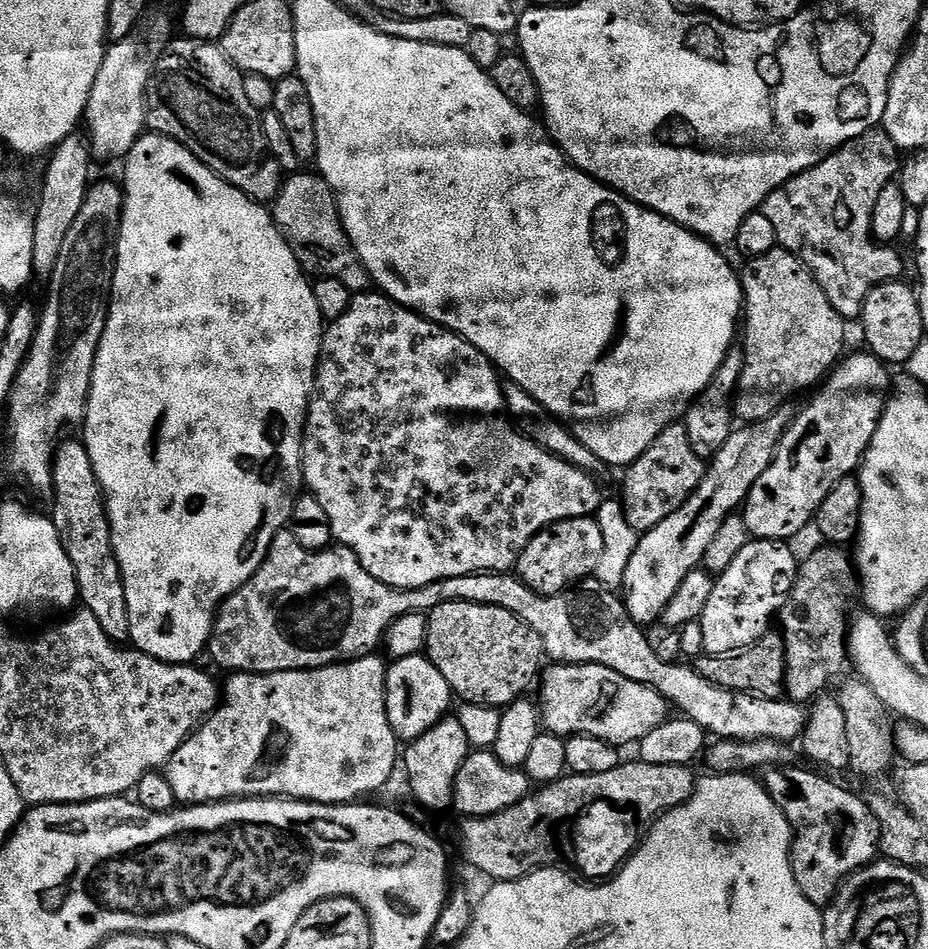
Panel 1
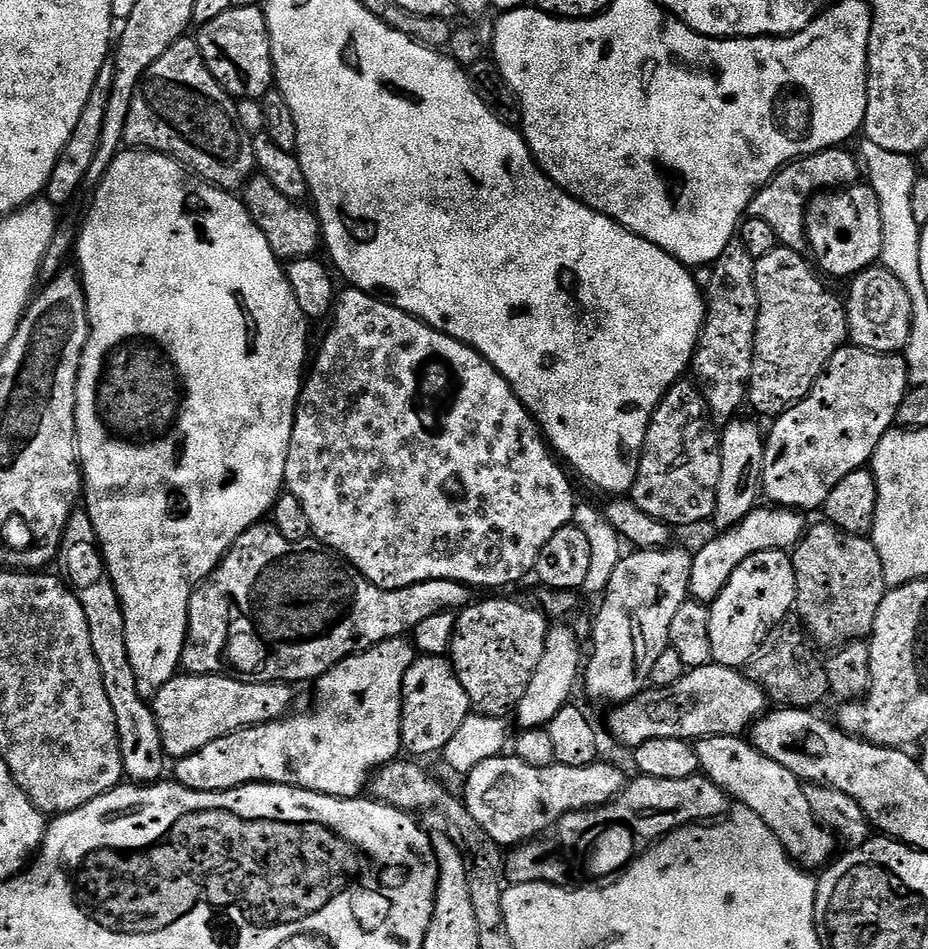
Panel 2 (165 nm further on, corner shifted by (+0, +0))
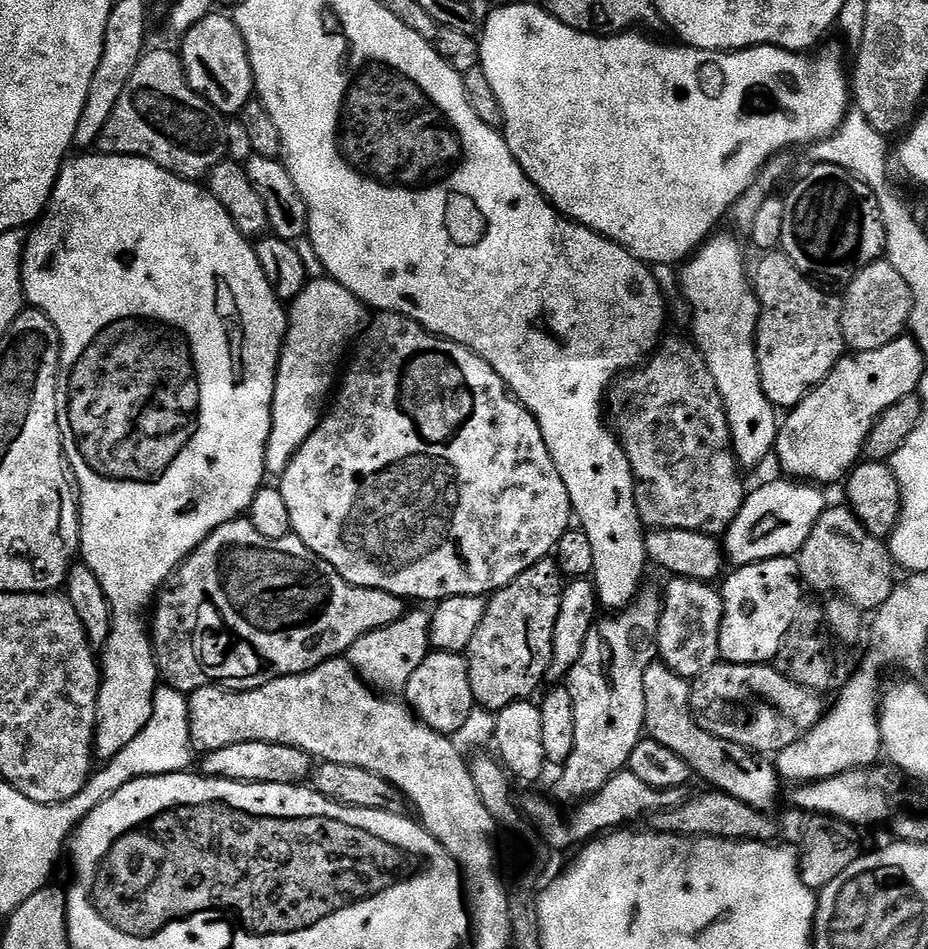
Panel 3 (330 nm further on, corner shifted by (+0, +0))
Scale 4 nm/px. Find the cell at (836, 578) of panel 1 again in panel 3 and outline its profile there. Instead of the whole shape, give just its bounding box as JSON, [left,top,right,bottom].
[798,506,894,610]

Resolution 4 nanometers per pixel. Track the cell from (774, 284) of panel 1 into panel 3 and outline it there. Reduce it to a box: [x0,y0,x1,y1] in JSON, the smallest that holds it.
[754,250,846,410]

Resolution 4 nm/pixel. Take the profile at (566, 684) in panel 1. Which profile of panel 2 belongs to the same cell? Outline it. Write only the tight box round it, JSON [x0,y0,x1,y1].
[608,662,766,750]

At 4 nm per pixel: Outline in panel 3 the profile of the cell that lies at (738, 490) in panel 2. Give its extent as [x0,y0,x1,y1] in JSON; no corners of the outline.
[680,234,780,469]

